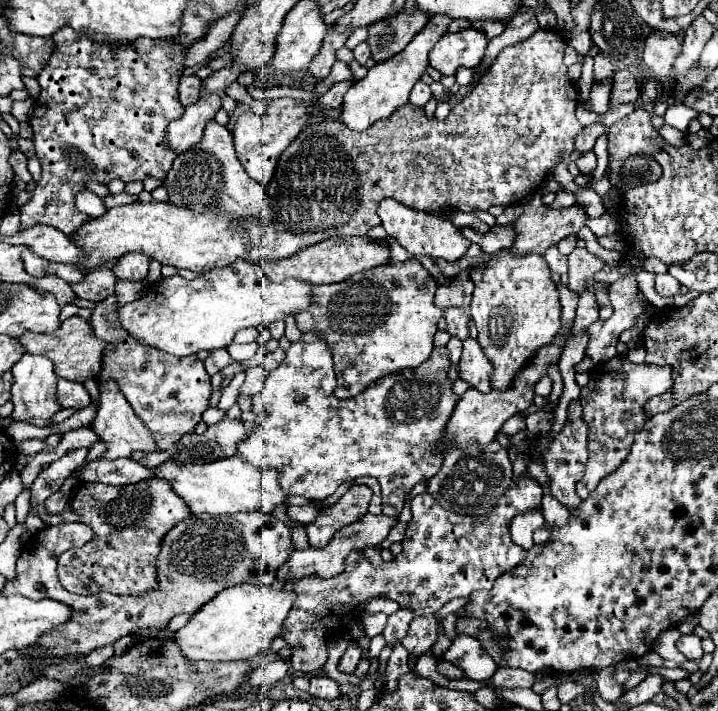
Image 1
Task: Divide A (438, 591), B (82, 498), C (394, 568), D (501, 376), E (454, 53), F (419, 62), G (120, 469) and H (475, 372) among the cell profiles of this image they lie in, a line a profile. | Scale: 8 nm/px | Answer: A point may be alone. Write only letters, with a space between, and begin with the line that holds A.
A C
B
D
E
F
G
H

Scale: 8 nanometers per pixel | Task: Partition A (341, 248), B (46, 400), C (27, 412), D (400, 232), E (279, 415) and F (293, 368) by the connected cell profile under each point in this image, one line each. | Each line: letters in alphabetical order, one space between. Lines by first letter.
A
B C
D
E F

